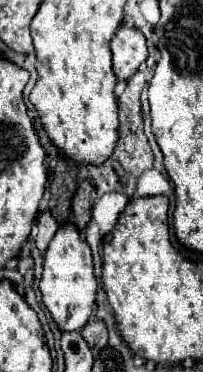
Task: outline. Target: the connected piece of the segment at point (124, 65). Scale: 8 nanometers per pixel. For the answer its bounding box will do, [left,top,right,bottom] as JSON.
[110,25,148,81]

